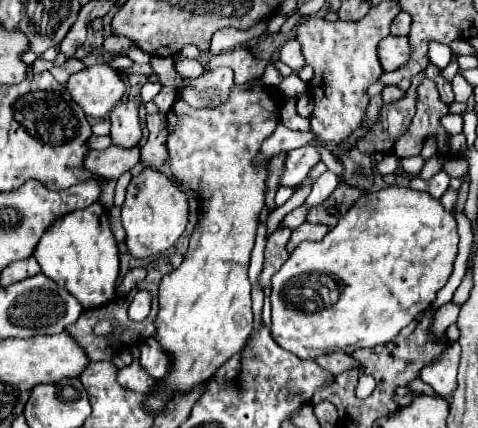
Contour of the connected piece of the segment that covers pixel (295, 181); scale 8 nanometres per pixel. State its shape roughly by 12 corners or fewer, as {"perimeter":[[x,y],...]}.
{"perimeter":[[312,145],[292,149],[284,161],[282,187],[296,187],[320,161]]}

